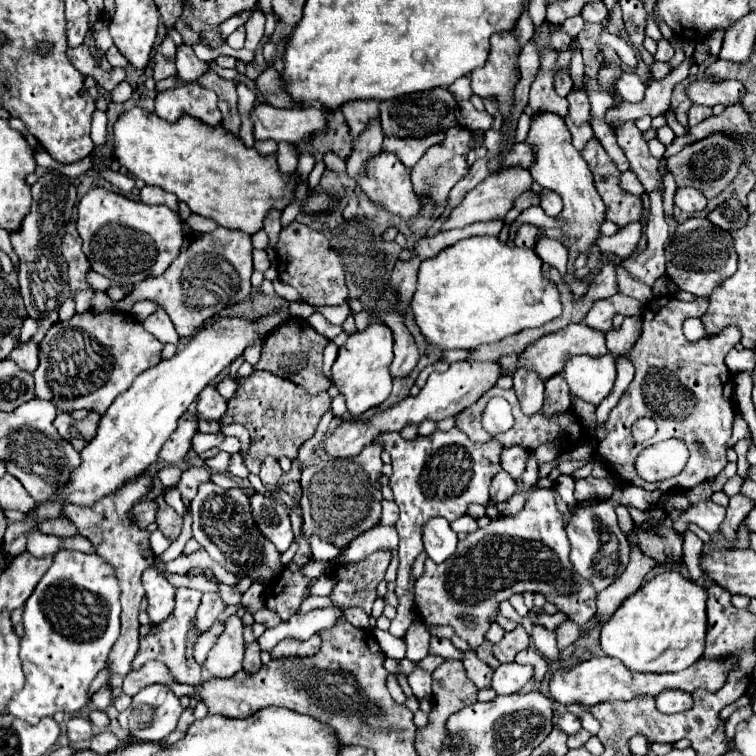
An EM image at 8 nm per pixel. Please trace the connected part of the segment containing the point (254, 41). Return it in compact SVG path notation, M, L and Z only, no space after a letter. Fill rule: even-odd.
M254 10L252 16L246 22L246 48L256 50L264 36L264 14L260 10Z

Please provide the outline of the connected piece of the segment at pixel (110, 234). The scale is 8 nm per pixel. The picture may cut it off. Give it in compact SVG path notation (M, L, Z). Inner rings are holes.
M92 188L82 196L78 204L78 234L84 242L82 250L88 256L92 270L110 278L114 284L138 284L150 276L160 276L172 260L178 256L182 240L184 240L184 222L182 218L170 210L168 206L150 206L144 202L128 200L106 188Z

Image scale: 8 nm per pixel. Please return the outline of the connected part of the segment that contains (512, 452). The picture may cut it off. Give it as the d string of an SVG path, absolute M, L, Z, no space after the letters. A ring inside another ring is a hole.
M518 444L504 446L502 456L500 456L500 464L516 480L516 478L520 478L520 474L526 468L526 456L528 456L528 452L524 448L520 448Z

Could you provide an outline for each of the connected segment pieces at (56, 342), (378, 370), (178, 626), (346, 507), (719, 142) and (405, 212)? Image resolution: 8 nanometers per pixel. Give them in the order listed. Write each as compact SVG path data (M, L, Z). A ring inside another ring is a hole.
M88 310L84 314L72 316L68 322L54 324L40 344L40 366L34 372L36 398L50 400L60 412L72 410L94 410L104 414L116 396L126 392L134 378L158 364L162 352L162 342L158 342L130 312L96 312Z
M370 322L366 330L348 336L346 344L338 350L338 358L336 358L334 366L332 366L332 384L346 396L346 406L348 406L350 414L360 416L362 412L382 404L390 396L390 392L392 392L392 378L390 378L388 368L390 368L390 362L392 362L392 346L394 346L392 330L386 324L382 324L382 322Z
M178 588L176 590L176 610L172 612L172 616L166 622L152 626L152 630L140 642L140 650L132 662L134 670L144 666L148 660L158 660L158 662L166 664L166 668L172 672L176 682L190 684L190 686L202 684L202 666L192 656L194 642L198 638L198 636L194 636L192 628L194 628L194 614L196 614L196 608L200 604L200 598L202 598L200 590L190 590L190 588Z
M368 444L356 458L324 460L304 468L302 472L302 498L304 534L318 534L322 540L330 540L336 548L350 544L362 532L374 528L380 520L380 476L382 476L382 444Z
M712 134L706 140L684 146L678 154L666 160L666 166L674 174L678 188L696 188L708 200L712 200L732 182L732 178L738 174L738 168L742 166L742 160L744 154L736 140L728 138L726 134Z
M382 150L372 162L368 160L368 162L366 162L366 168L364 168L364 174L356 176L356 182L360 184L360 188L364 190L364 194L366 194L372 202L384 206L390 214L396 214L396 216L400 216L400 218L404 218L404 220L414 220L414 218L418 218L418 212L420 212L422 206L418 204L416 194L414 194L414 190L412 190L410 170L408 170L394 154Z

